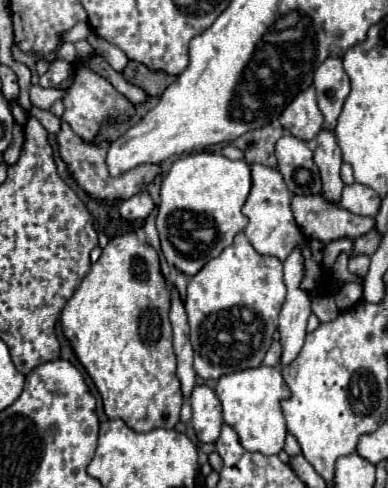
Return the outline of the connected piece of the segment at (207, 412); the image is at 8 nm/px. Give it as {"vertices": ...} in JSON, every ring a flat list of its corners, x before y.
{"vertices":[[199,384,193,388,191,392,191,408,193,408,193,428,197,432,197,438,201,442,215,442,219,438,221,432,221,406,219,406,219,398,215,396,215,390]]}

